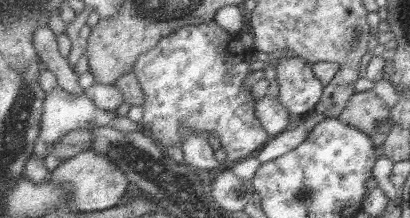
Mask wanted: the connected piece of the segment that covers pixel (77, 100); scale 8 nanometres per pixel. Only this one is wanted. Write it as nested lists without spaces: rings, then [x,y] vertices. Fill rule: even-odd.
[[[57,85],[47,94],[45,110],[43,113],[42,132],[40,137],[48,143],[50,150],[54,150],[54,143],[58,143],[62,137],[68,135],[70,131],[84,128],[88,123],[98,123],[103,127],[112,127],[124,132],[128,131],[142,131],[144,133],[150,132],[150,128],[141,121],[133,122],[130,118],[117,118],[114,116],[114,111],[102,111],[87,93],[72,94],[65,88]]]

